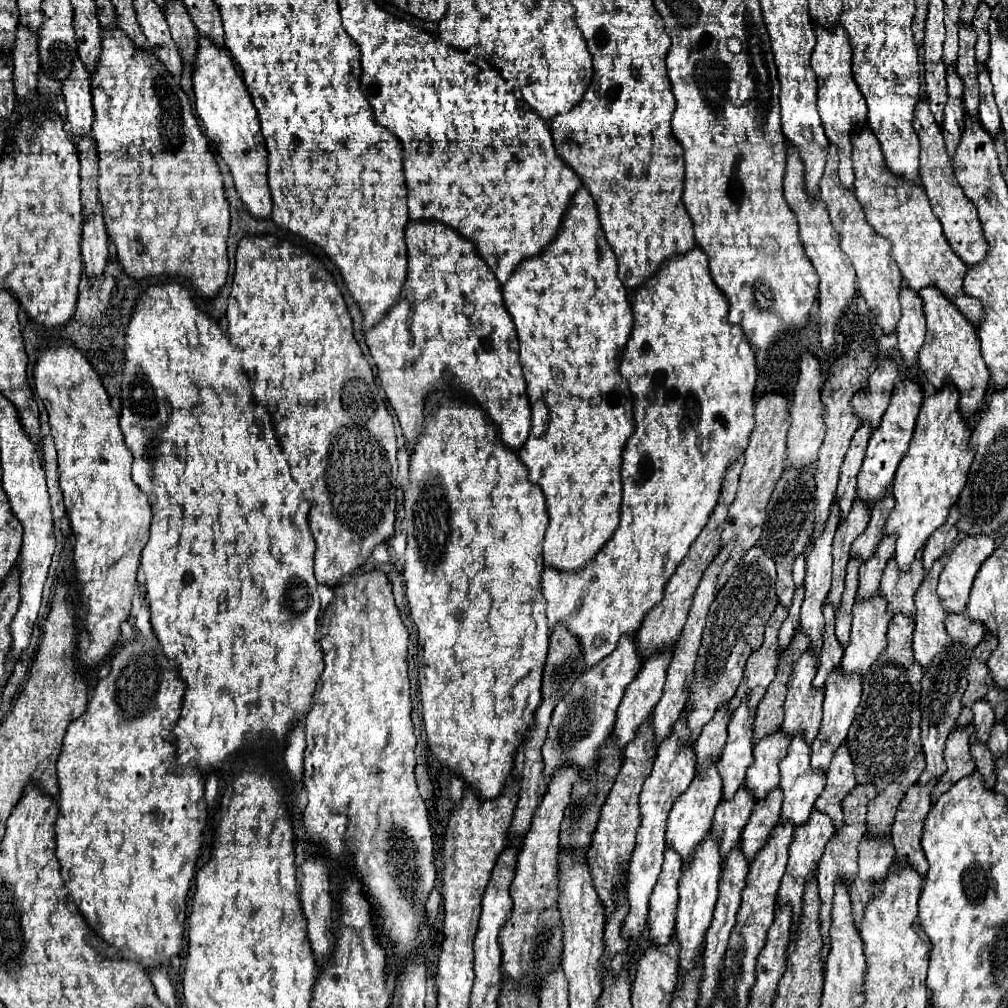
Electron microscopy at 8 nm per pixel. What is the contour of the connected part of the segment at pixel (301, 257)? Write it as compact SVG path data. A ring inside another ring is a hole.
M273 235L265 237L243 237L237 245L237 255L235 255L235 277L229 293L229 305L227 305L228 336L231 337L233 345L241 351L243 355L243 367L249 373L249 379L253 381L251 389L255 399L267 407L273 419L275 433L279 437L279 443L285 451L285 459L289 461L291 475L299 483L303 495L313 503L309 511L309 527L311 533L317 541L317 553L315 553L315 577L319 583L335 587L339 581L345 577L353 575L357 567L365 563L365 559L371 555L377 543L387 541L393 535L393 525L395 525L395 477L397 477L397 437L393 429L393 419L385 407L385 401L381 397L381 391L375 383L373 371L367 363L367 359L361 353L359 343L355 341L353 335L353 321L351 315L345 307L343 295L333 279L333 275L325 269L319 257L311 255L303 247L297 247L289 241L277 241Z

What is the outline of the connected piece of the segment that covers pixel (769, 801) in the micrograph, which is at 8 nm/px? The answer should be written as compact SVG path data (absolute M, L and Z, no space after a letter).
M777 787L771 791L771 797L765 797L763 801L759 801L759 805L753 807L753 813L741 835L741 851L749 861L755 859L757 851L767 843L769 833L777 825L781 803L783 803L783 793L779 793Z

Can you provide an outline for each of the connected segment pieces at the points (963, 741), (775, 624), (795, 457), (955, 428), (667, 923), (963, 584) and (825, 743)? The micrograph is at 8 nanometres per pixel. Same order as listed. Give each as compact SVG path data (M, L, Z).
M955 727L947 741L945 741L945 763L947 763L947 771L943 773L943 777L937 781L937 785L933 787L931 799L939 799L939 795L943 791L949 791L953 783L957 783L959 779L963 779L965 775L971 775L975 771L975 761L969 753L969 737L971 737L971 727Z
M777 603L771 619L765 627L765 641L757 653L753 653L745 667L745 677L735 693L735 697L729 701L729 709L735 711L741 703L741 699L749 699L749 709L755 711L759 701L763 699L767 687L775 679L775 667L779 659L779 645L777 645L777 633L781 623L787 619L787 609Z
M807 351L801 357L799 379L795 385L795 395L793 395L793 405L791 405L791 429L787 433L787 467L805 469L813 461L817 461L817 451L823 441L823 411L825 411L825 405L821 401L819 357Z
M945 383L943 389L939 389L935 395L925 397L917 417L911 447L899 463L893 479L895 509L885 523L883 535L897 533L895 559L899 569L907 571L911 567L915 553L925 545L929 535L947 521L949 507L957 503L975 455L971 453L969 439L971 429L959 411L959 391L953 383Z
M665 849L665 861L659 873L659 881L651 893L649 901L649 929L651 939L657 945L665 945L673 937L675 929L675 913L677 913L677 883L681 877L679 853L673 849Z
M983 535L961 539L951 551L937 585L937 595L941 597L945 611L961 613L967 607L977 569L995 551L995 547L995 535Z
M835 669L835 673L831 673L831 677L827 677L825 681L825 701L823 701L823 723L821 729L815 737L815 741L811 743L811 765L815 769L827 769L829 761L835 753L835 749L845 741L847 731L853 723L855 717L855 707L859 705L861 699L861 677L855 677L855 673L851 673L851 677L847 677L847 673L843 673L843 669Z

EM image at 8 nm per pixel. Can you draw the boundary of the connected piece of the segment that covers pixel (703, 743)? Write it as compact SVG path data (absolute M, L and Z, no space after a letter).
M721 705L715 711L715 717L711 723L703 727L703 733L699 741L695 741L695 753L697 753L697 767L705 767L711 757L719 757L721 749L727 741L727 725L731 717L727 717L727 705Z

